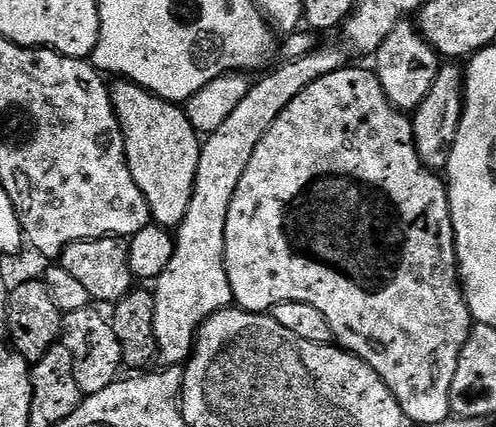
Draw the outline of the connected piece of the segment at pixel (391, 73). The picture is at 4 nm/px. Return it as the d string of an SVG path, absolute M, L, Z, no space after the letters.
M406 19L398 23L395 31L383 39L375 54L375 72L387 99L393 106L402 111L415 111L427 99L427 91L431 91L431 83L435 83L435 75L439 75L443 61L425 41L416 24Z

